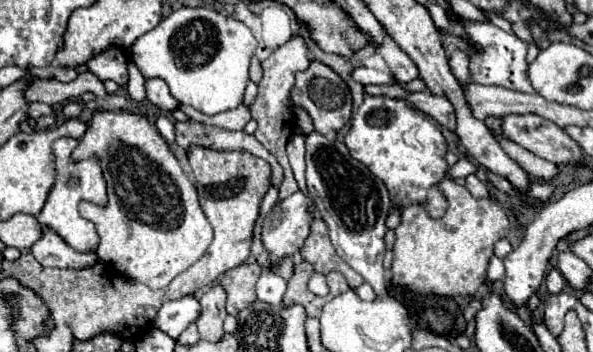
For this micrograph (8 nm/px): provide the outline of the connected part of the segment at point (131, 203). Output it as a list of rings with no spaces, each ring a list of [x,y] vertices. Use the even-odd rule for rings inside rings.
[[[103,110],[93,112],[93,118],[87,126],[87,132],[79,138],[79,148],[71,152],[71,160],[87,160],[91,156],[99,156],[99,166],[103,168],[103,178],[107,180],[107,204],[97,206],[91,202],[79,204],[79,214],[85,220],[95,224],[99,234],[97,256],[111,264],[121,274],[127,274],[133,280],[147,284],[149,288],[157,290],[167,286],[177,274],[187,270],[195,264],[213,240],[213,228],[209,226],[199,200],[195,184],[183,172],[177,156],[173,154],[171,146],[159,134],[153,122],[145,114],[131,112],[131,110]]]

